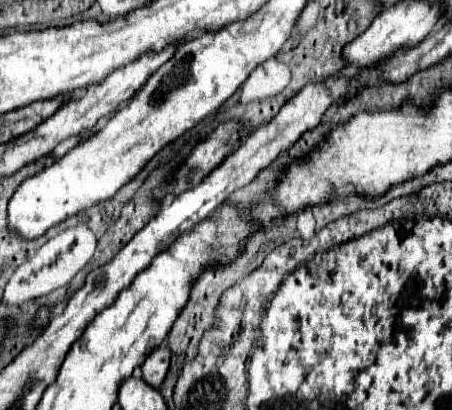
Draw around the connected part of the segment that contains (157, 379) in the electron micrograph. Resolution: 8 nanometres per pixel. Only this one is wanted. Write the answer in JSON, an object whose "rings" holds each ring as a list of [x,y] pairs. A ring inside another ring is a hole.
{"rings":[[[159,347],[159,349],[155,349],[155,351],[145,359],[145,363],[141,365],[143,379],[145,379],[151,387],[155,387],[155,389],[161,387],[161,383],[163,383],[163,379],[165,379],[165,375],[167,375],[167,369],[169,369],[169,359],[171,359],[171,351],[169,351],[167,347]]]}

